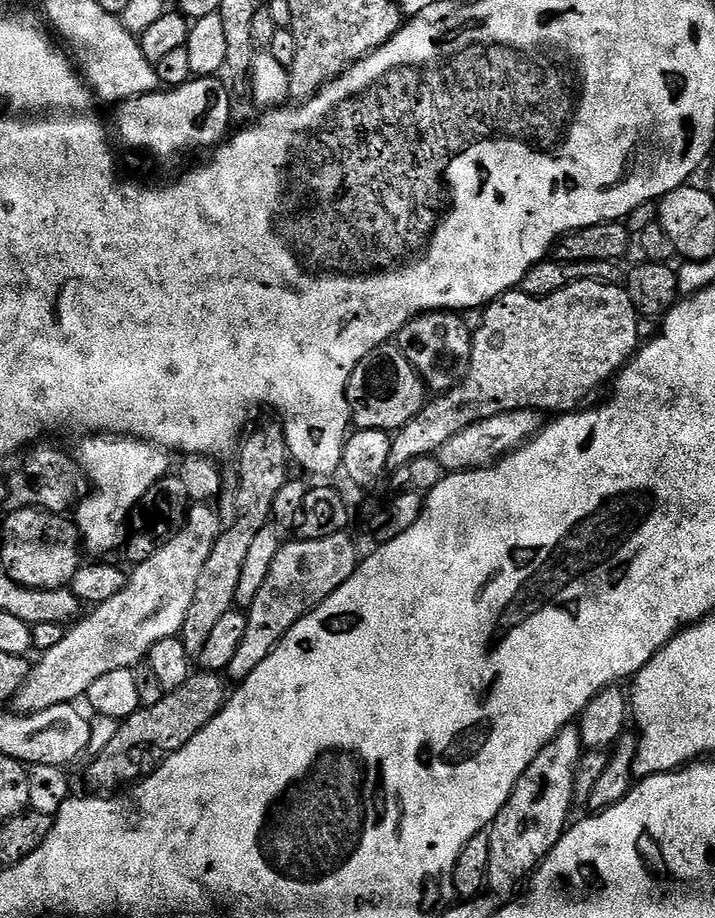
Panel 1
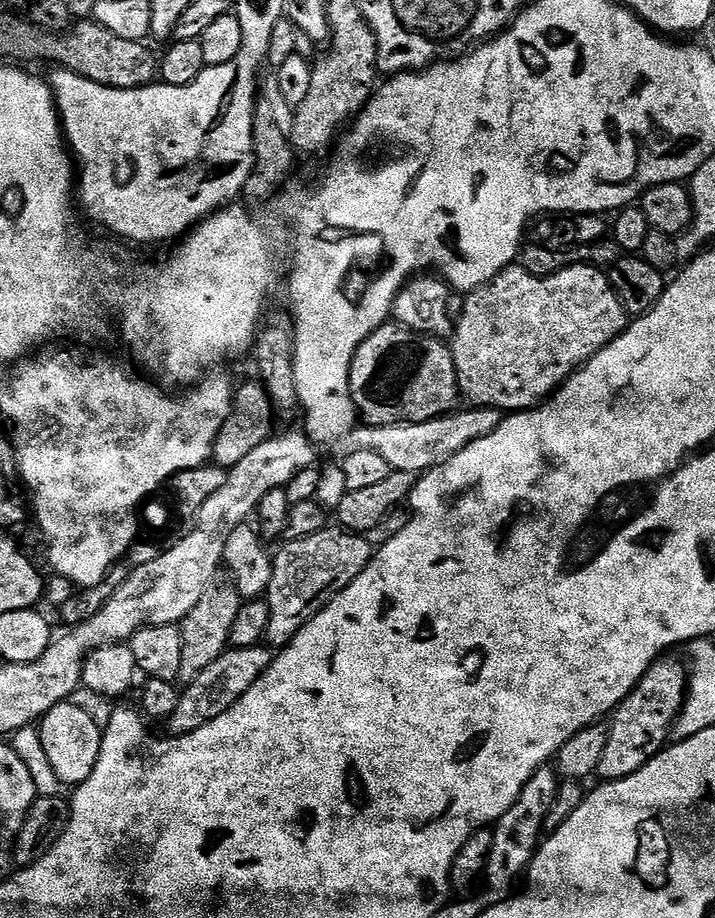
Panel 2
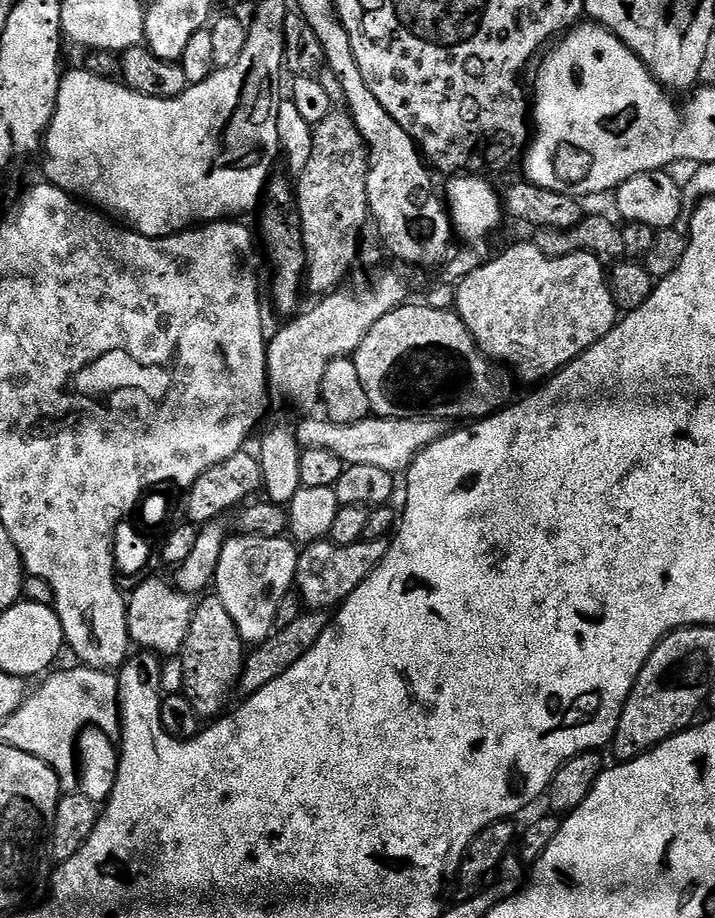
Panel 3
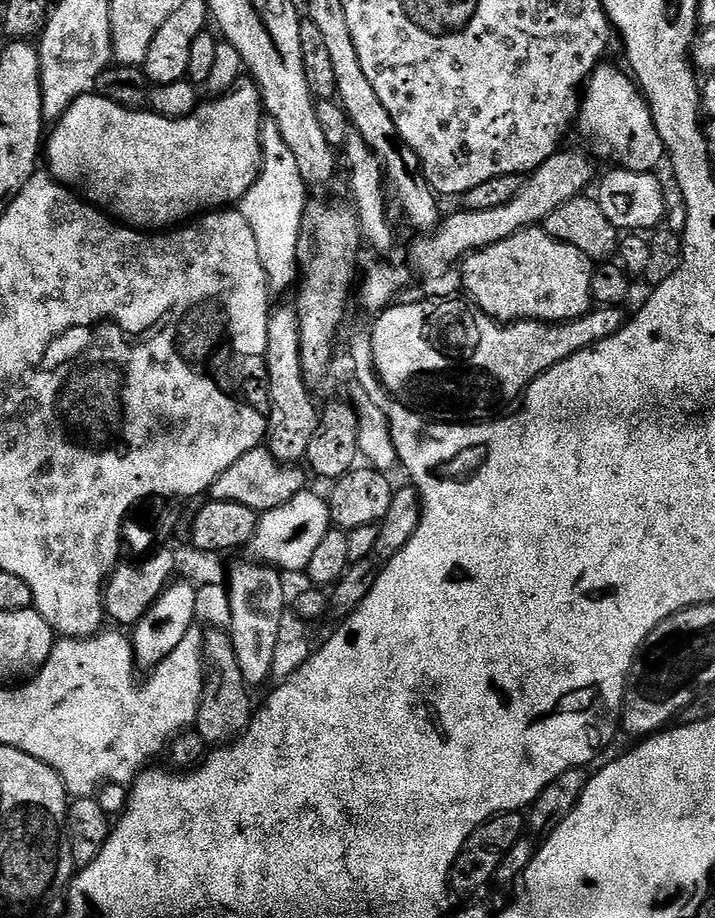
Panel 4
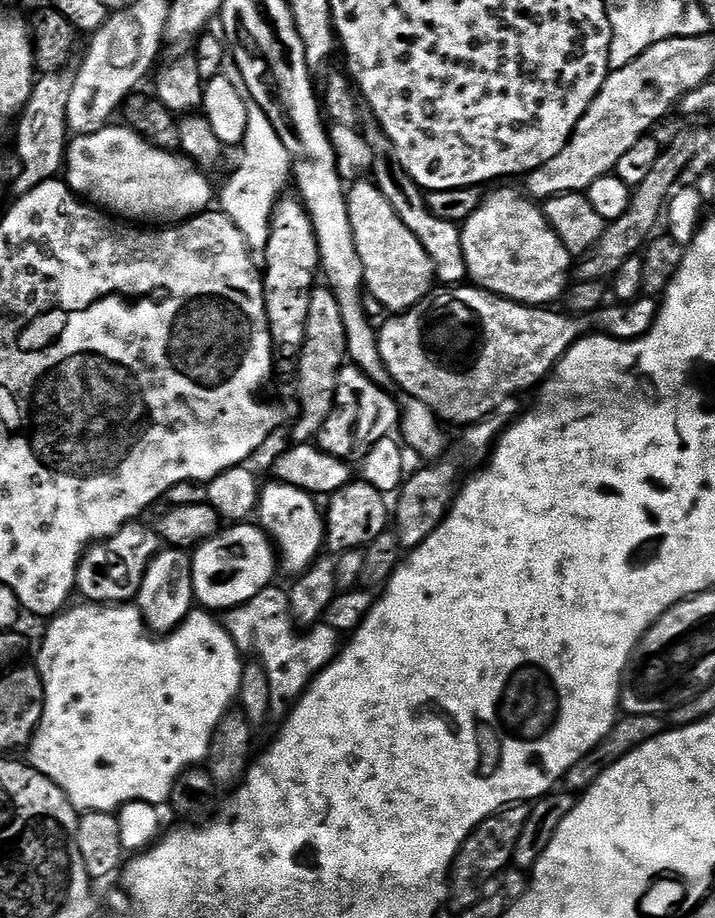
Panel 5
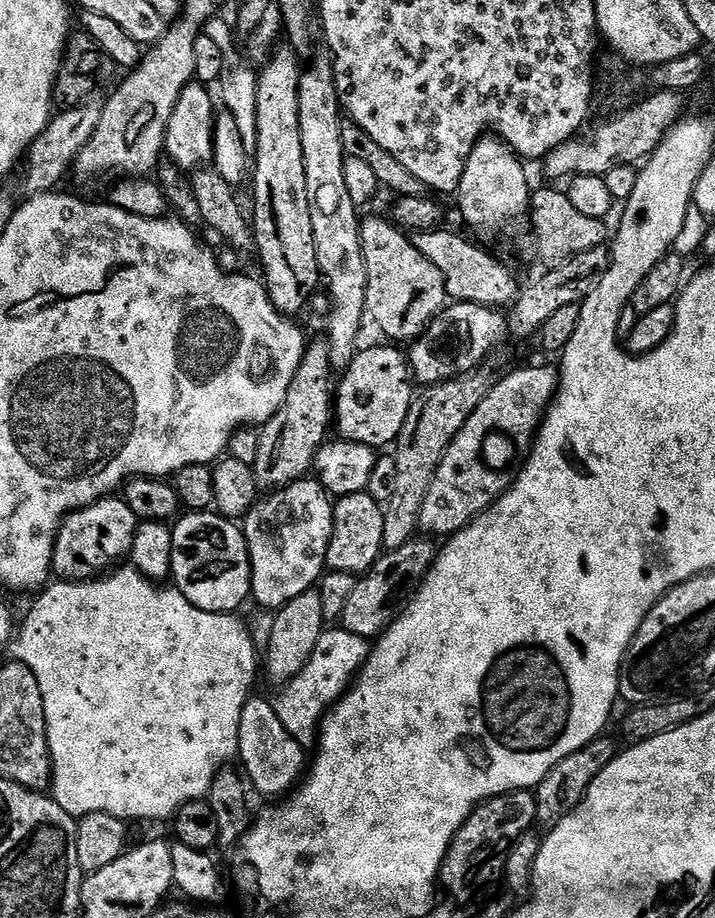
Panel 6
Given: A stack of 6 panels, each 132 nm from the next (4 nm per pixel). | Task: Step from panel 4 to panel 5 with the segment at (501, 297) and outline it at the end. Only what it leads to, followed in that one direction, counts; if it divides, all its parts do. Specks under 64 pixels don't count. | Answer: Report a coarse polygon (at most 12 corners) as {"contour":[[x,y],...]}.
{"contour":[[496,186],[460,228],[467,279],[552,306],[574,257],[523,191]]}

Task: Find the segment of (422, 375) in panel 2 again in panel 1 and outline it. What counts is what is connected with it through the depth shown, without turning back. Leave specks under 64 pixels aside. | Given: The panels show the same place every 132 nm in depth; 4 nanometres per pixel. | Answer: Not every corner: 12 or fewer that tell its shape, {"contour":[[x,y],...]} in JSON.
{"contour":[[399,347],[362,358],[348,383],[356,428],[395,434],[424,408]]}

